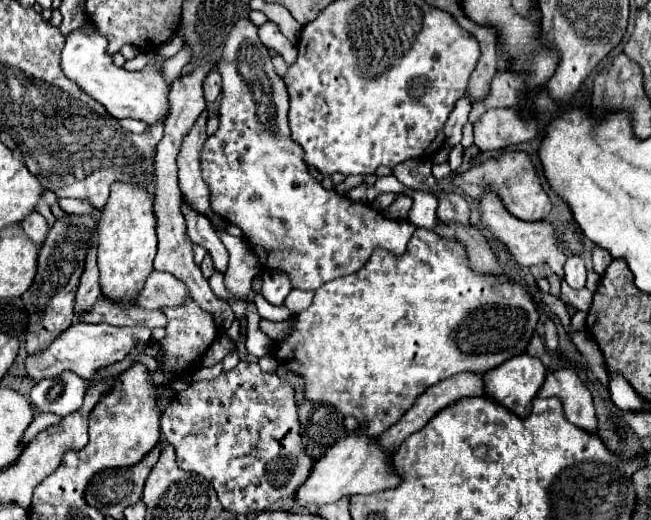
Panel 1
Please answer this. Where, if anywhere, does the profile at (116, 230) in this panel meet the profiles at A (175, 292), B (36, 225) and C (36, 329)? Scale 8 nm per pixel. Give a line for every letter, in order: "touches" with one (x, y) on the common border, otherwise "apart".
A: touches (141, 288)
B: apart
C: touches (96, 225)

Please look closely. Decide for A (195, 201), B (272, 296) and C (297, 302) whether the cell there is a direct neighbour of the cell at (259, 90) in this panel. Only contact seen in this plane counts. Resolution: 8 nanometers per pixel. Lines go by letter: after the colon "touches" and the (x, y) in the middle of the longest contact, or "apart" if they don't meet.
A: touches (207, 185)
B: touches (283, 273)
C: touches (303, 289)

